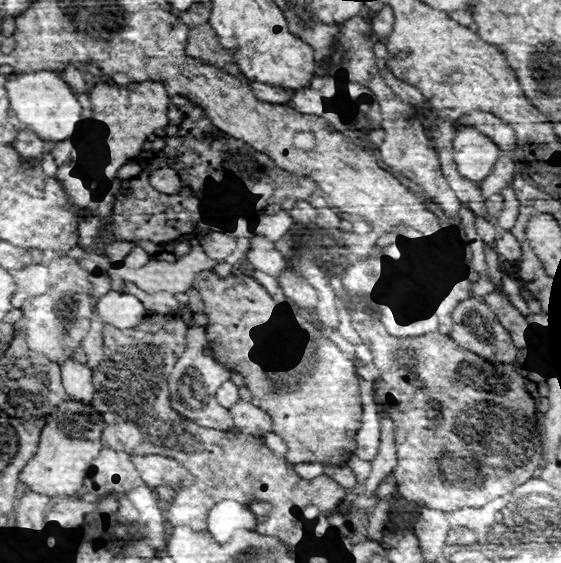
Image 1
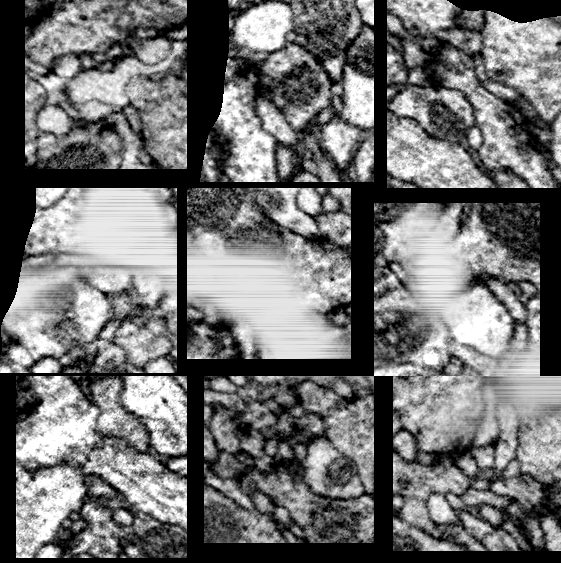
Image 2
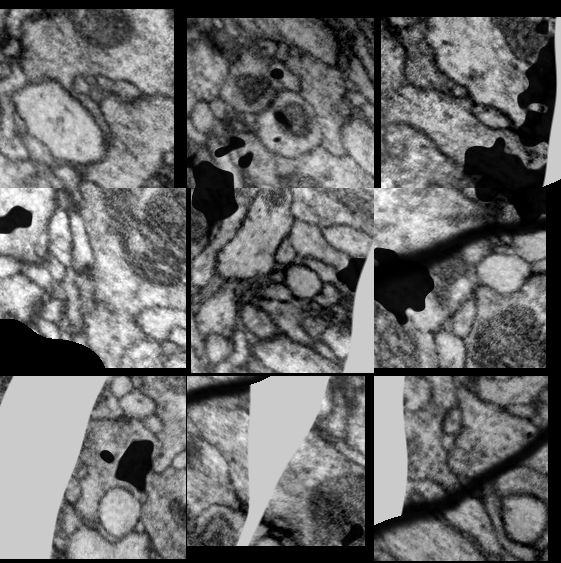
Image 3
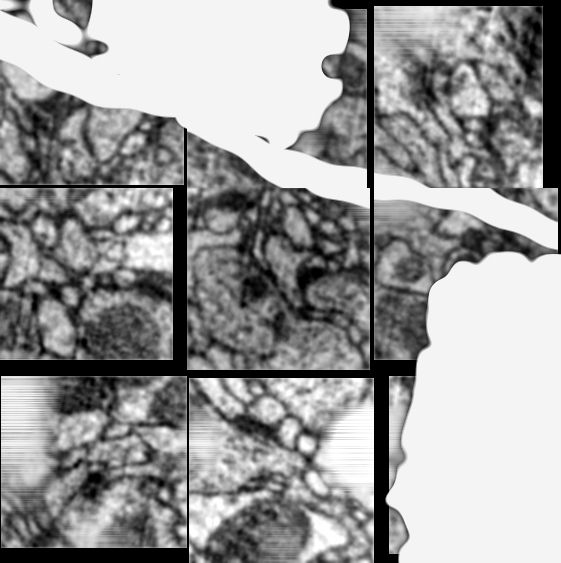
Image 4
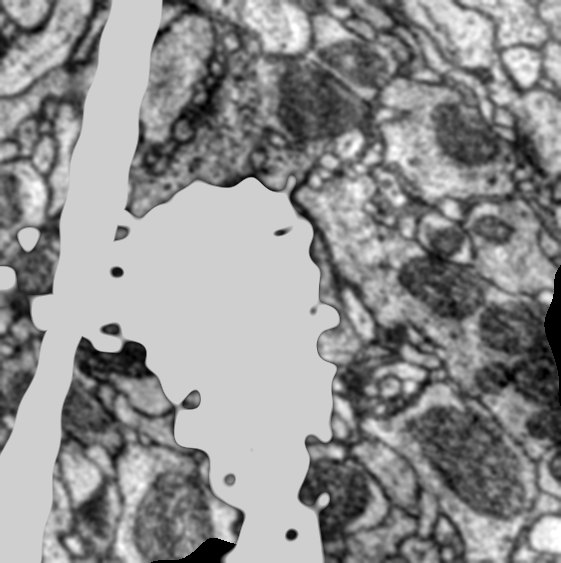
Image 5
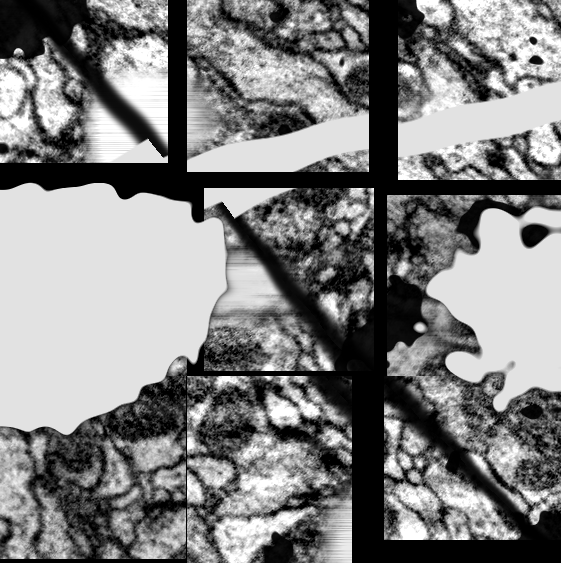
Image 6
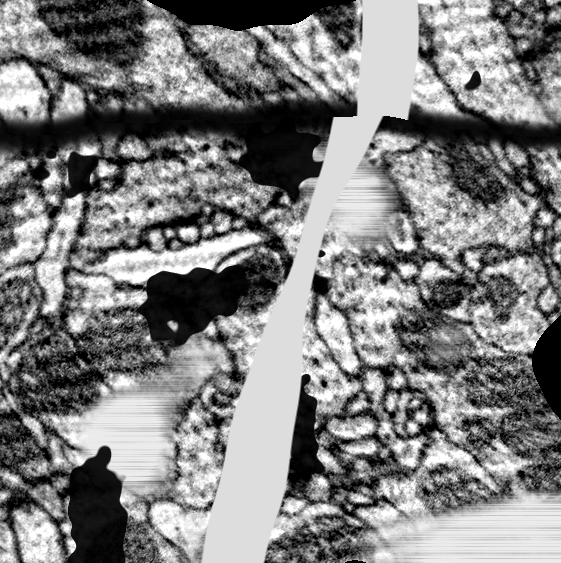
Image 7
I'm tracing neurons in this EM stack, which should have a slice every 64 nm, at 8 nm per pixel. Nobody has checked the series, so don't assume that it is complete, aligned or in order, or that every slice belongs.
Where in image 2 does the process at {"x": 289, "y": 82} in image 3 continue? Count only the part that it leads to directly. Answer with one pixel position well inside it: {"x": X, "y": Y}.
{"x": 312, "y": 424}

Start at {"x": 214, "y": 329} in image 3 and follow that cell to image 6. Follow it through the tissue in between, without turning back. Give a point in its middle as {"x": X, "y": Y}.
{"x": 116, "y": 480}

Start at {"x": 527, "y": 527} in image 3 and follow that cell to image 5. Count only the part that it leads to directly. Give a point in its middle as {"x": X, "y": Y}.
{"x": 523, "y": 63}

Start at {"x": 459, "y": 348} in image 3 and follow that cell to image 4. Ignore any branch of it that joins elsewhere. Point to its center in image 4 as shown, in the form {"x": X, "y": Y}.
{"x": 57, "y": 329}

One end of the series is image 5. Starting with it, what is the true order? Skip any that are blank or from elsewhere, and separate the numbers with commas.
5, 7, 6, 4, 2, 1, 3

